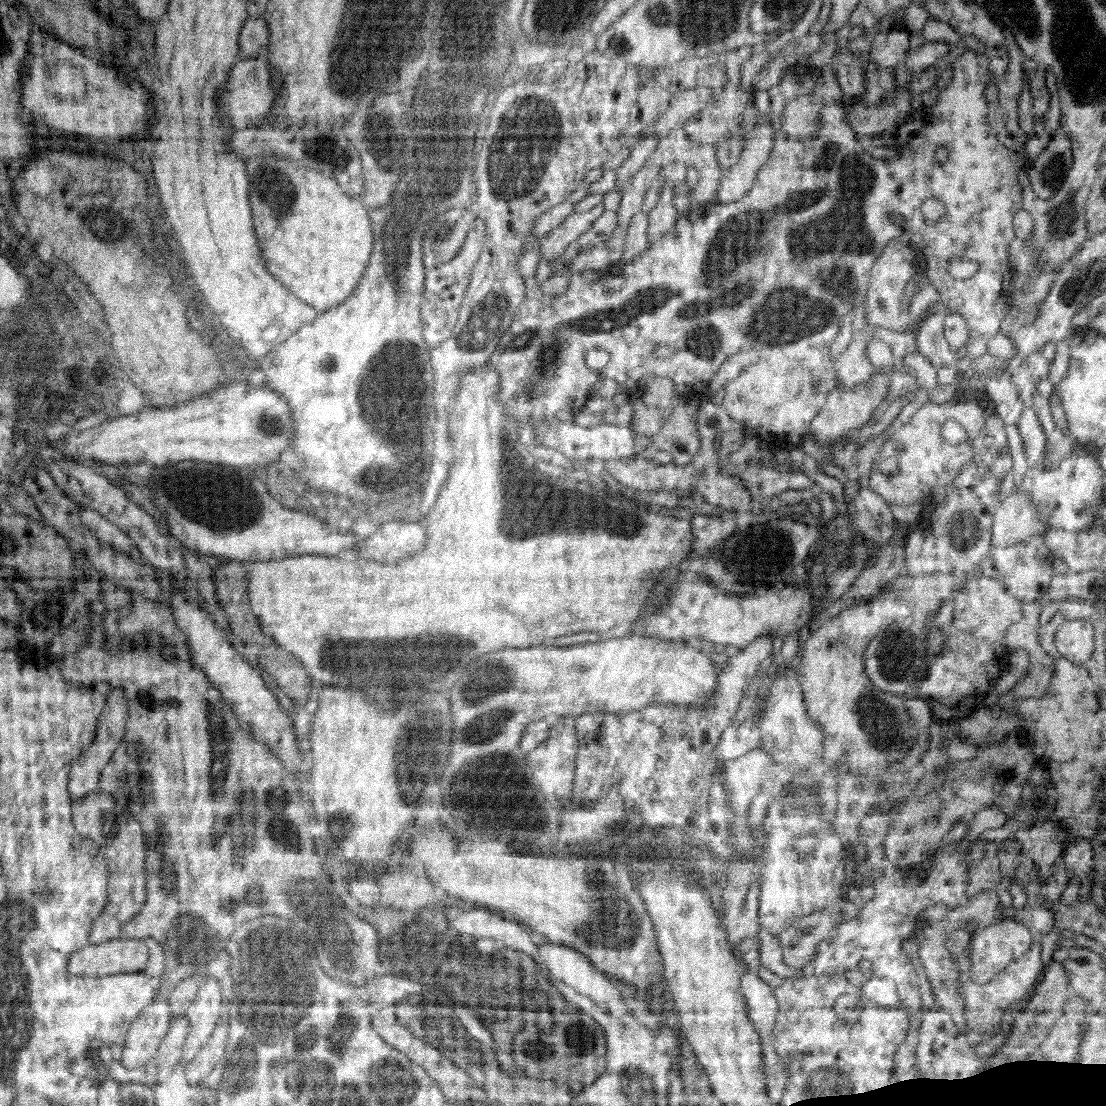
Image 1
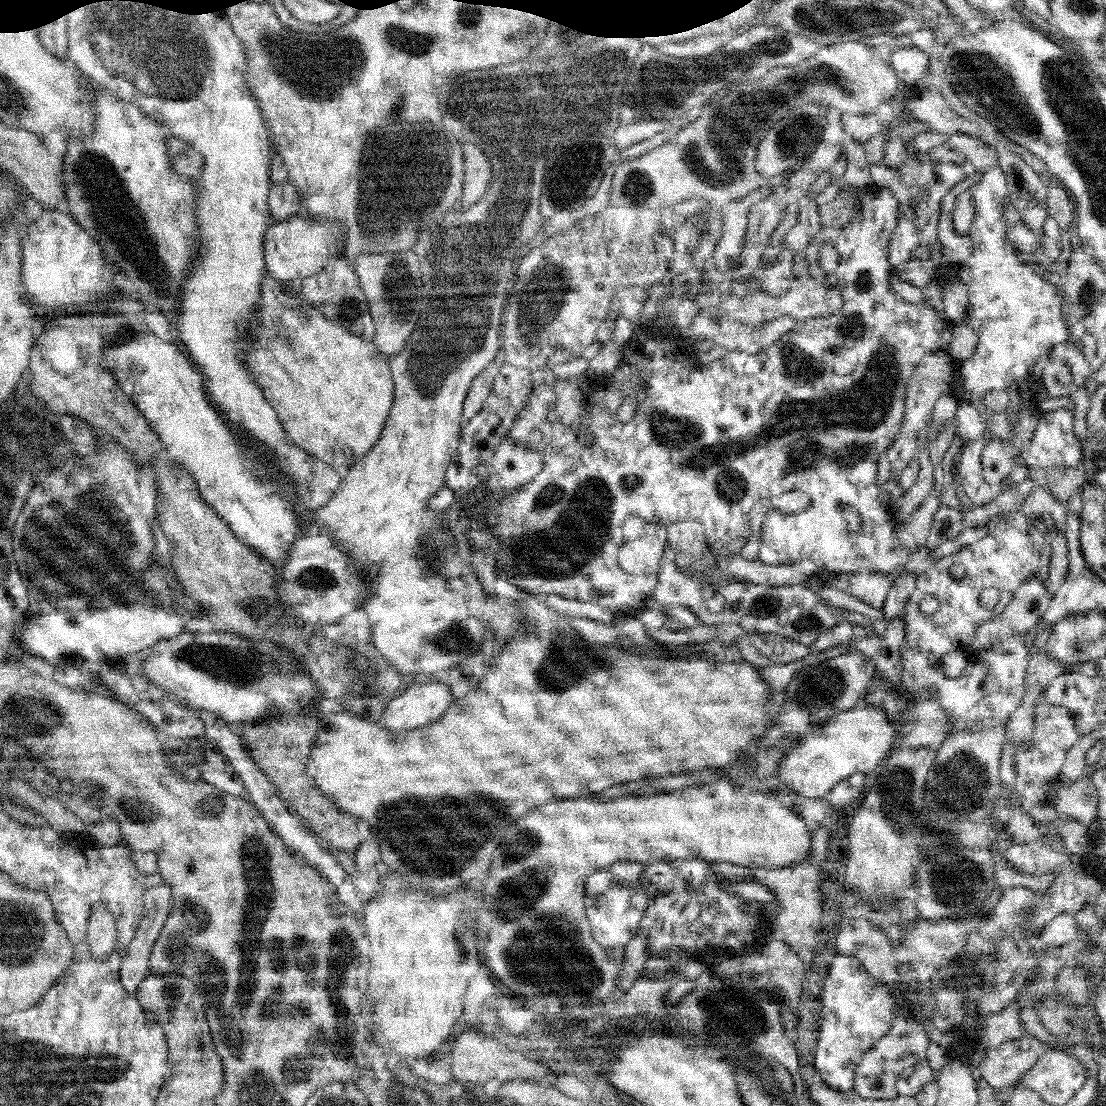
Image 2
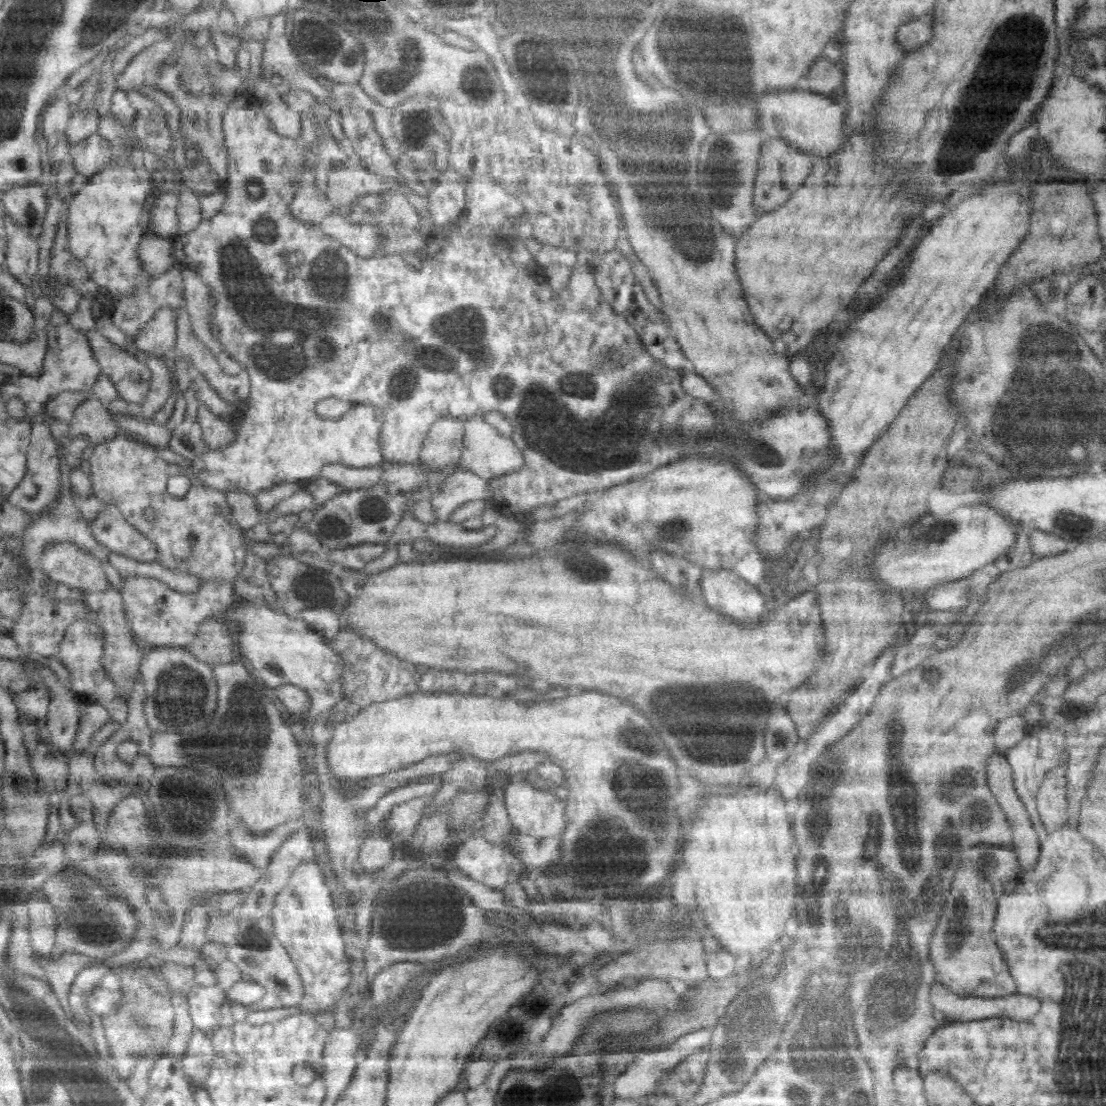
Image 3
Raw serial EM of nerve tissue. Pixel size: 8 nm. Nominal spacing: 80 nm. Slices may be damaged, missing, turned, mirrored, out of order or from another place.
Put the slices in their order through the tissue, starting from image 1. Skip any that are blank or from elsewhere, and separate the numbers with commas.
1, 2, 3

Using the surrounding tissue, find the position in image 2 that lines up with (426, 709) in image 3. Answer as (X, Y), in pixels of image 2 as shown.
(721, 807)

